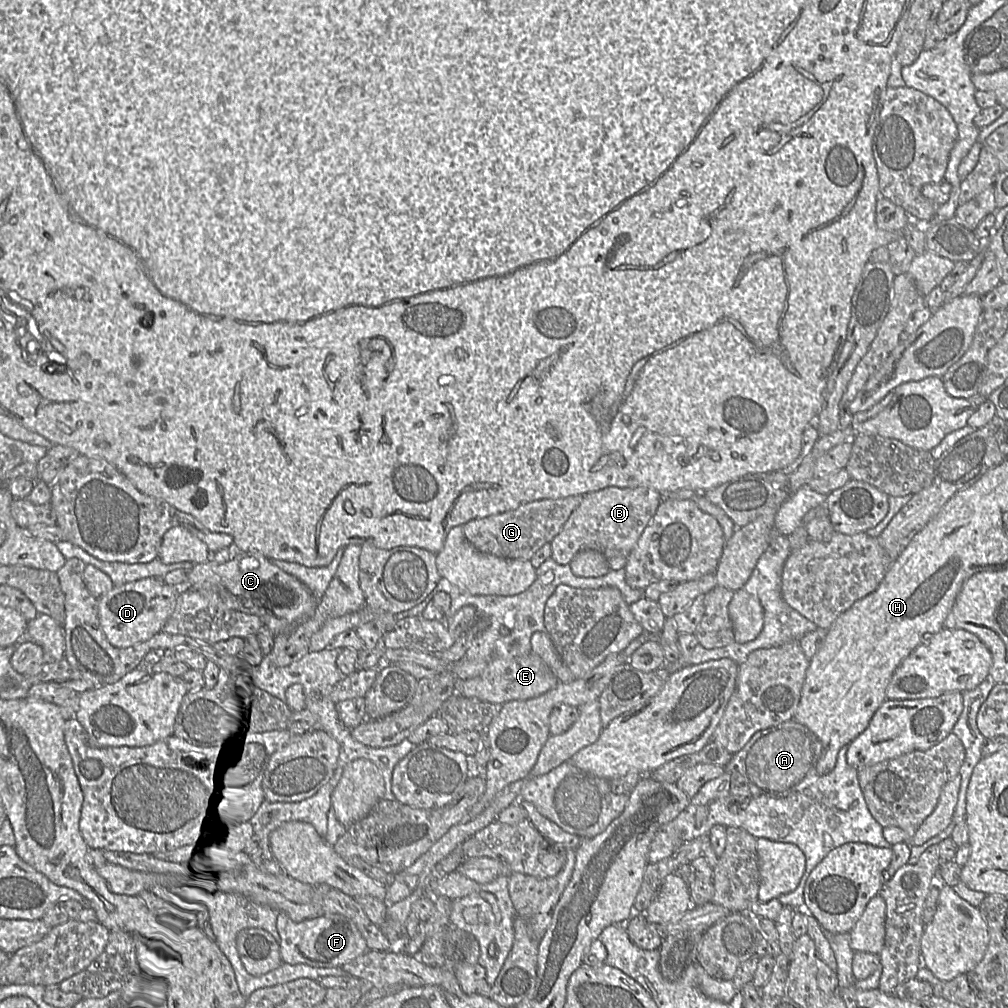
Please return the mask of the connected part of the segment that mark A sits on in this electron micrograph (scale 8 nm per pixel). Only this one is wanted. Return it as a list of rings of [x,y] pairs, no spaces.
[[[790,719],[760,730],[740,751],[732,755],[721,776],[706,782],[690,798],[688,806],[659,830],[665,831],[673,838],[689,842],[706,836],[714,825],[722,825],[742,828],[755,838],[796,845],[805,855],[805,873],[794,891],[779,896],[777,900],[793,910],[806,912],[803,897],[805,882],[815,866],[830,851],[850,842],[891,848],[891,844],[883,836],[883,826],[869,812],[859,785],[859,771],[847,763],[846,753],[847,745],[840,749],[835,768],[828,774],[820,775],[817,772],[817,761],[822,754],[822,745],[807,727]]]

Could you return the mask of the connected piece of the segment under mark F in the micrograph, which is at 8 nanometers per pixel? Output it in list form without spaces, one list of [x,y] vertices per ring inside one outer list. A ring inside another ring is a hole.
[[[279,912],[276,926],[280,936],[281,961],[290,965],[306,964],[314,968],[342,967],[368,951],[366,941],[355,924],[341,915],[323,915],[295,922],[287,914]]]

